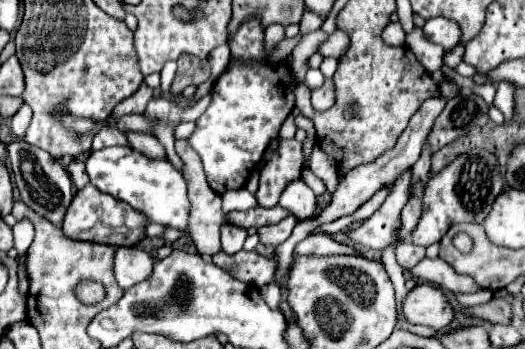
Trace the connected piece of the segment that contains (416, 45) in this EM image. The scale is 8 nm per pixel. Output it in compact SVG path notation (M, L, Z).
M414 29L406 37L406 45L416 55L416 59L424 65L424 69L428 69L428 73L440 69L442 57L444 57L444 49L440 49L440 45L430 43L426 37L422 37L422 31L420 29Z

